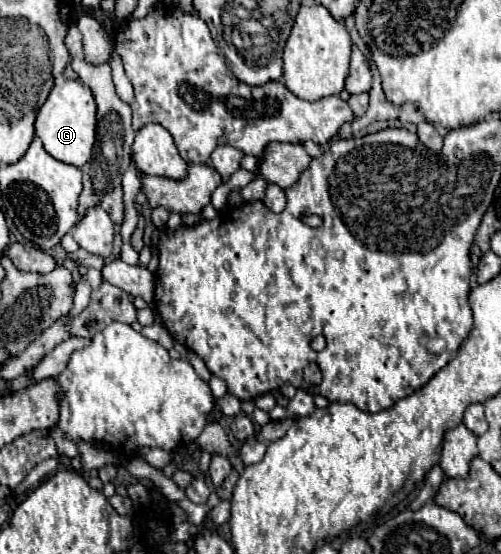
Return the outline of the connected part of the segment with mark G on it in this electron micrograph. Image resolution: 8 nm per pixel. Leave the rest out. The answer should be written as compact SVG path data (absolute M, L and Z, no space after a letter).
M58 76L48 100L36 116L36 136L42 140L46 152L56 160L78 168L84 166L90 160L96 142L96 102L92 90L80 80Z

